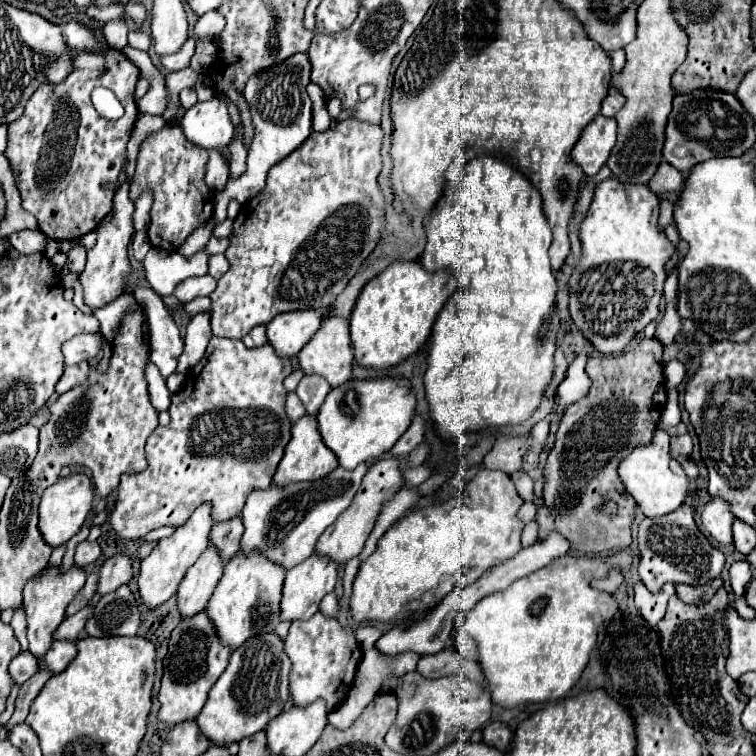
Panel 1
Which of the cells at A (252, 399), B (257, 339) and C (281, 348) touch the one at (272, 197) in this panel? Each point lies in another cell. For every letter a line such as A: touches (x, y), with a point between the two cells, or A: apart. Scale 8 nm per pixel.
A: touches (227, 337)
B: touches (252, 329)
C: touches (295, 310)

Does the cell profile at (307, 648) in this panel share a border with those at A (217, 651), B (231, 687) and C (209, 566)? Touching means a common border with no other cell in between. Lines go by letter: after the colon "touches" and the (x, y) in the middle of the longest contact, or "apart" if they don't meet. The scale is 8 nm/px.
A: apart
B: touches (290, 667)
C: apart

